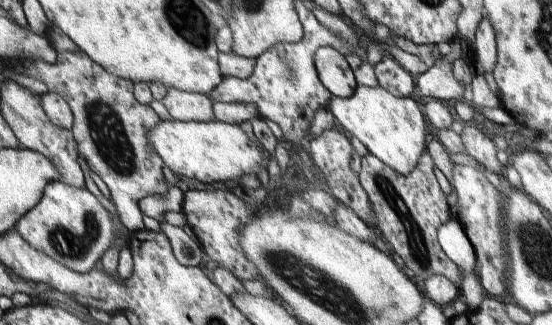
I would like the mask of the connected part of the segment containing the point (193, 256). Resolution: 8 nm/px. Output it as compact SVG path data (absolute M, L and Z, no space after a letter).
M166 222L159 223L161 230L168 237L175 257L184 265L198 267L202 262L202 248L192 240L183 228L175 227Z

